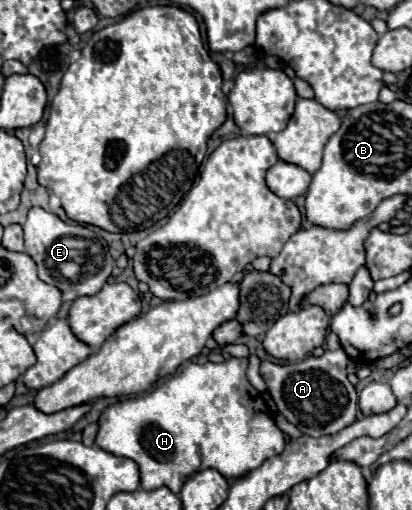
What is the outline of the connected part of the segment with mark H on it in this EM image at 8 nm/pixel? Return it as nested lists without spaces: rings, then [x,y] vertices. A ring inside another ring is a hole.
[[[230,357],[224,363],[188,363],[180,373],[168,377],[164,385],[148,391],[144,397],[130,397],[110,405],[100,415],[100,437],[96,435],[96,445],[114,455],[134,459],[140,467],[140,485],[144,491],[158,487],[168,487],[178,493],[184,481],[202,469],[216,469],[226,479],[236,479],[248,471],[260,467],[266,459],[282,453],[284,433],[276,427],[266,403],[256,397],[256,391],[246,379],[248,359]]]

